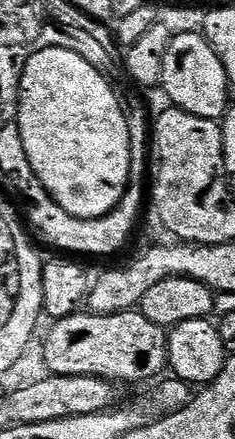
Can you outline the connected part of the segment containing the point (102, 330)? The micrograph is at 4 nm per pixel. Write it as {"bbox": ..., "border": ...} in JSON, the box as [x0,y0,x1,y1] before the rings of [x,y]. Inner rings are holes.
{"bbox":[44,310,167,383],"border":[[[141,310],[119,311],[117,315],[79,313],[57,320],[51,327],[54,328],[44,335],[44,361],[48,361],[48,369],[52,375],[97,375],[107,381],[123,379],[126,383],[142,383],[145,379],[157,380],[163,374],[161,371],[167,370],[167,332],[148,321]]]}

